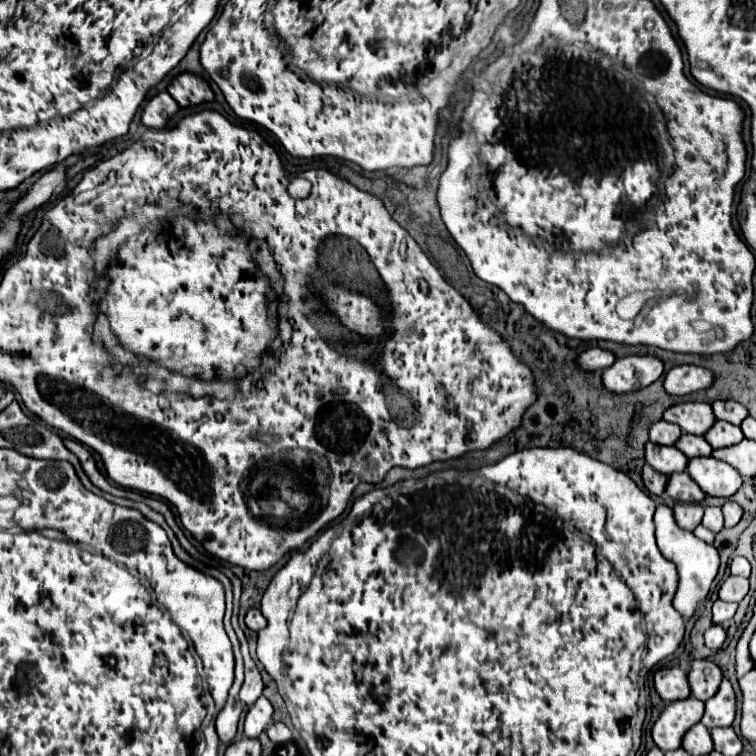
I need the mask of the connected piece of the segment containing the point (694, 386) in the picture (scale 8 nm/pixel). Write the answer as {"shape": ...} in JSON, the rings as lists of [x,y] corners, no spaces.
{"shape":[[[679,365],[665,375],[665,391],[669,395],[689,395],[713,385],[713,371],[697,365]]]}

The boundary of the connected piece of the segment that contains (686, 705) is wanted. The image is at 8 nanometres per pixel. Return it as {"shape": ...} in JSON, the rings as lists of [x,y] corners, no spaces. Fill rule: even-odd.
{"shape":[[[695,697],[669,703],[653,725],[655,745],[661,751],[677,749],[683,741],[683,735],[701,721],[703,713],[705,713],[705,703]]]}

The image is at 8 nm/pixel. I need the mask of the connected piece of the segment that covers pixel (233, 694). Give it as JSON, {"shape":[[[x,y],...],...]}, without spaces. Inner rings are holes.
{"shape":[[[235,645],[235,649],[233,649],[233,653],[235,653],[235,683],[229,691],[229,699],[227,699],[223,711],[217,715],[217,721],[215,721],[217,735],[225,745],[229,745],[235,739],[239,717],[243,711],[243,703],[239,701],[239,689],[243,683],[243,659],[241,659],[241,653],[237,647],[239,645]]]}

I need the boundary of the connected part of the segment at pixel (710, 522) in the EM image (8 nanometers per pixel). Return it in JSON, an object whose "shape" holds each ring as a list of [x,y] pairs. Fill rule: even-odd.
{"shape":[[[705,507],[705,517],[703,517],[703,525],[707,529],[711,529],[713,533],[719,533],[723,529],[723,515],[719,507]]]}

